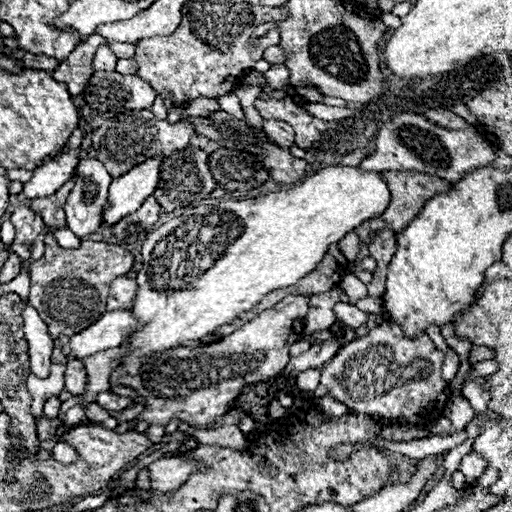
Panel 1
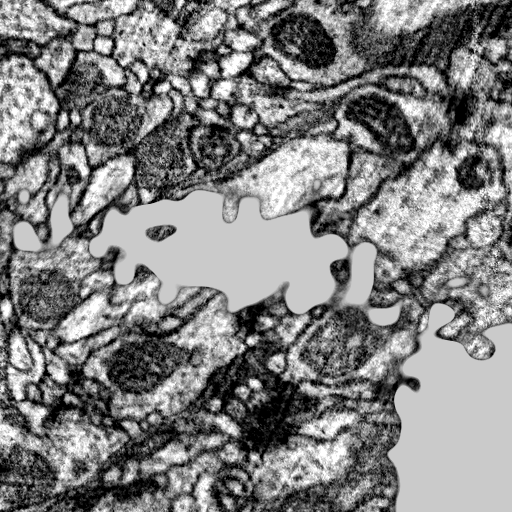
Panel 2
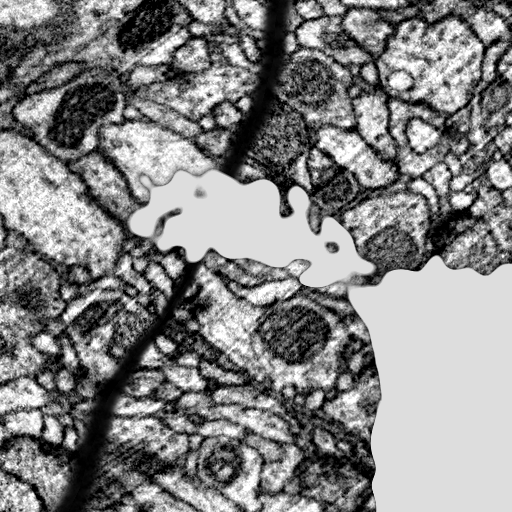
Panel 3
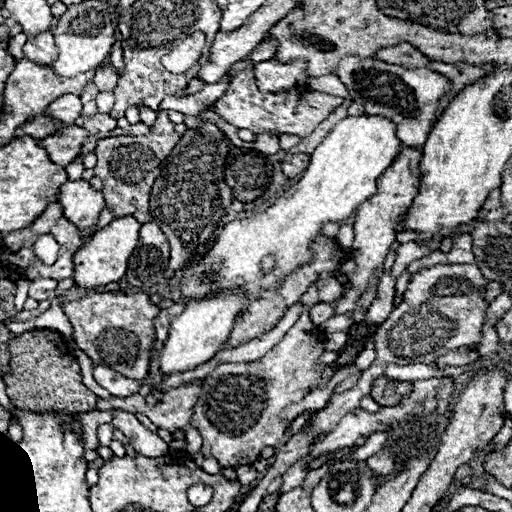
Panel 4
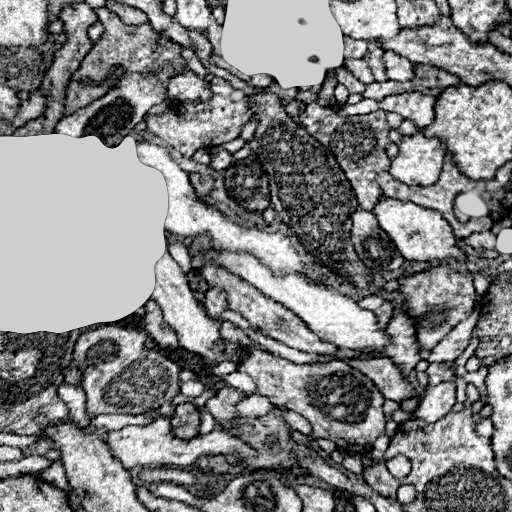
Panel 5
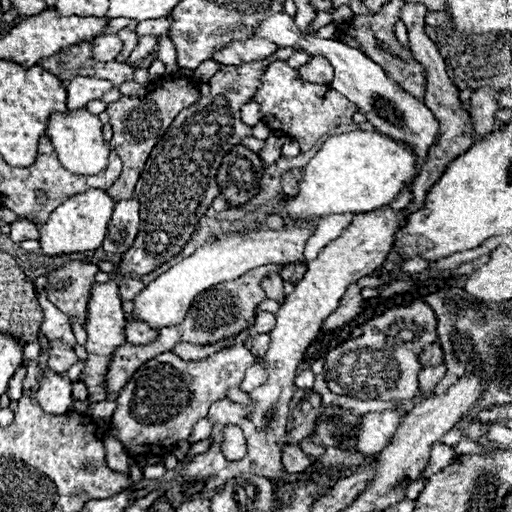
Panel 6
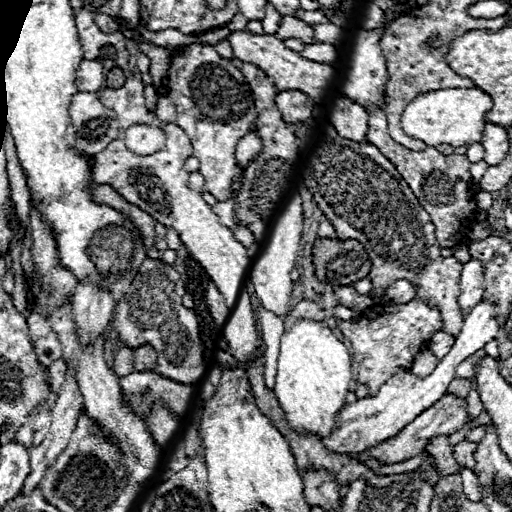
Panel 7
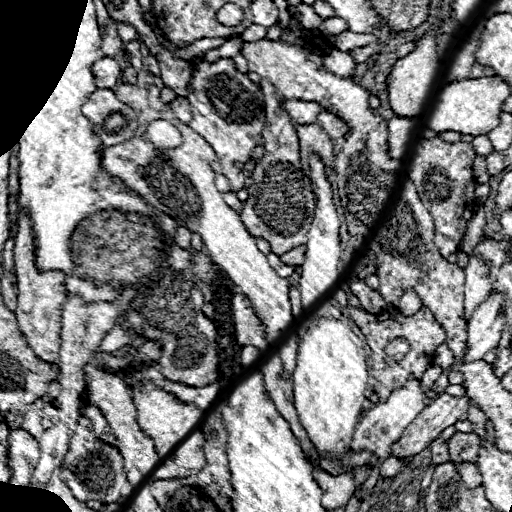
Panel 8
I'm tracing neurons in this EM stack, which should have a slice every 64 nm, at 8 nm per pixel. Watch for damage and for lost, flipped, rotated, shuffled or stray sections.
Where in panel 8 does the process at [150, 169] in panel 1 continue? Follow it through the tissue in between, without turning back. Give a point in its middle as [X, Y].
[420, 85]

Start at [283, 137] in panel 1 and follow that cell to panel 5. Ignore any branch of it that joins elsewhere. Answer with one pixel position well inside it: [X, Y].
[220, 160]

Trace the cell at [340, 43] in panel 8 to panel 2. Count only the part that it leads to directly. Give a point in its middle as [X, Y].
[17, 379]

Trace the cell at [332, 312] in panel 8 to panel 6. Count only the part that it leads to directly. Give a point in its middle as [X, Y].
[290, 181]

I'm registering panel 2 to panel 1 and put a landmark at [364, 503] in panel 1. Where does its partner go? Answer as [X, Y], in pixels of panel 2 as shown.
[351, 479]

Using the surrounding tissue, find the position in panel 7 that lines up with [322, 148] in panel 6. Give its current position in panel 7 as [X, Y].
[340, 345]

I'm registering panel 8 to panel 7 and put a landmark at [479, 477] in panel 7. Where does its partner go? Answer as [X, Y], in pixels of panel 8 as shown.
[475, 465]

